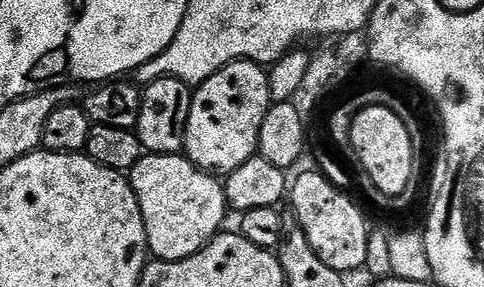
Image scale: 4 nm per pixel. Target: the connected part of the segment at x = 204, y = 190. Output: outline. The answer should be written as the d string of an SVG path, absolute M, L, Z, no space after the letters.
M148 153L140 158L130 171L132 190L142 211L146 227L148 252L157 261L181 261L194 255L203 245L207 245L217 233L225 228L224 216L230 213L228 199L223 184L215 181L211 172L199 169L184 155L170 153Z

